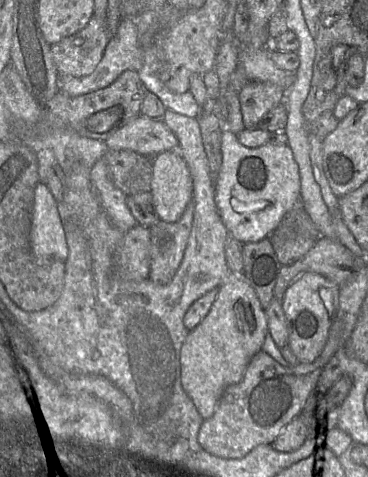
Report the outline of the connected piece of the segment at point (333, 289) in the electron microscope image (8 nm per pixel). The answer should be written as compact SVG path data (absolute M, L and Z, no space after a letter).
M317 273L297 277L286 290L282 309L288 326L288 346L299 363L310 363L322 353L339 309L340 286Z

